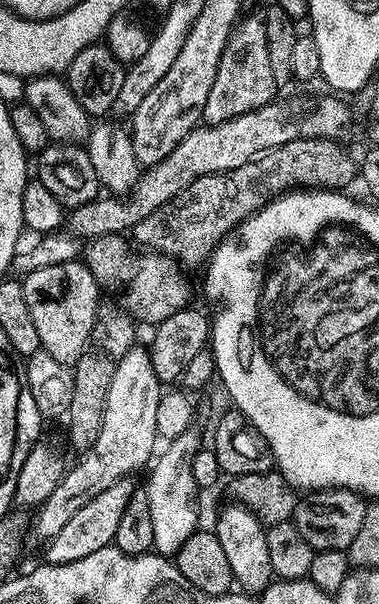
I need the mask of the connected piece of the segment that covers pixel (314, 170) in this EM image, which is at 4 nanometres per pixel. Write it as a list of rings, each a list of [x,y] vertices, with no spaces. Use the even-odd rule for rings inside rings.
[[[300,137],[291,140],[285,146],[268,150],[266,154],[252,158],[250,162],[243,164],[243,168],[231,168],[227,172],[199,176],[199,180],[187,184],[187,188],[183,188],[183,192],[179,192],[179,196],[167,200],[167,204],[163,204],[163,208],[155,208],[155,212],[151,212],[151,216],[139,220],[139,224],[134,226],[131,231],[131,237],[141,245],[138,247],[152,248],[156,253],[174,260],[182,260],[181,258],[208,259],[226,234],[229,234],[244,218],[250,218],[266,202],[273,201],[278,194],[288,191],[290,188],[316,188],[341,192],[349,188],[345,186],[351,185],[353,181],[357,182],[359,178],[358,159],[353,159],[340,146],[341,144],[336,138]]]

